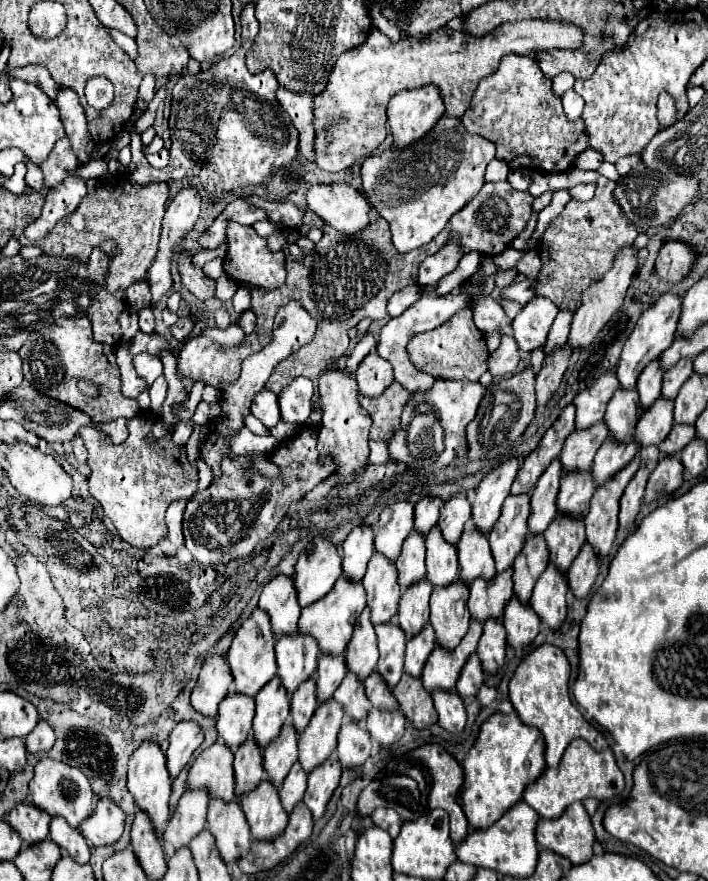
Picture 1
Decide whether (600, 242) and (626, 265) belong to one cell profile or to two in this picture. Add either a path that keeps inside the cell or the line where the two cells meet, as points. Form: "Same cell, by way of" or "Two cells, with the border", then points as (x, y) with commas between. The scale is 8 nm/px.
Two cells, with the border (574, 312), (578, 309), (579, 304), (581, 304), (584, 291), (612, 269), (614, 261), (617, 260), (617, 254), (621, 250), (632, 246)

